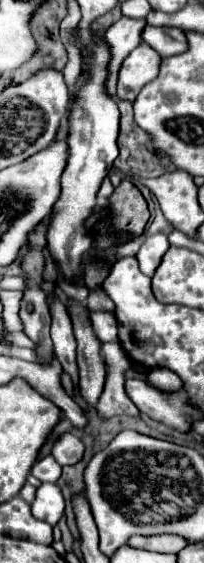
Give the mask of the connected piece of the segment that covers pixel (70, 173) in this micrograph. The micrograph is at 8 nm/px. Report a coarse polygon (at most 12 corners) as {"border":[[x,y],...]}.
{"border":[[83,44],[85,82],[67,114],[69,160],[49,226],[65,276],[91,246],[85,218],[117,158],[111,52]]}

